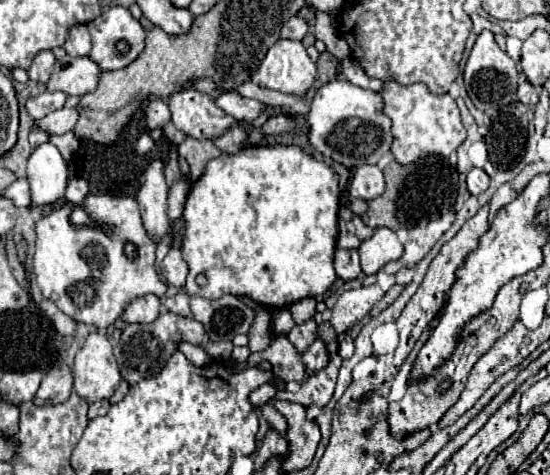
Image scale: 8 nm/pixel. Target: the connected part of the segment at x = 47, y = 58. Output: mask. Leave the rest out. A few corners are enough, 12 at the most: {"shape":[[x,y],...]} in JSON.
{"shape":[[53,52],[35,56],[27,74],[33,82],[49,80],[55,64]]}

